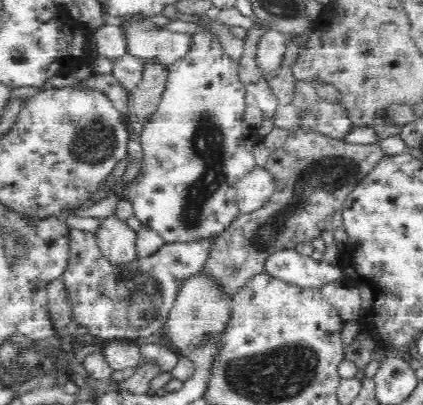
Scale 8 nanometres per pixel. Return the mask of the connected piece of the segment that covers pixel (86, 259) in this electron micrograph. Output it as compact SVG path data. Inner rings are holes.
M73 228L69 232L68 248L69 257L60 280L65 285L67 299L71 303L71 320L77 321L77 327L87 327L88 337L108 344L115 341L140 343L141 339L155 339L161 335L185 283L202 273L211 244L165 244L152 256L137 257L124 264L114 264L100 252L93 232Z

